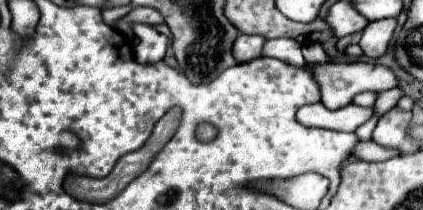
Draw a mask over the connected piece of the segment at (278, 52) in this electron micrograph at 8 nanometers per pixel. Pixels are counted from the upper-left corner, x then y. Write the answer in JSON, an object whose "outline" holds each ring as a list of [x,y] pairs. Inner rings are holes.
{"outline":[[[270,39],[264,45],[264,55],[282,59],[282,61],[286,61],[290,65],[296,65],[296,67],[306,65],[306,61],[302,57],[302,51],[300,51],[300,43],[294,41],[294,39]]]}

